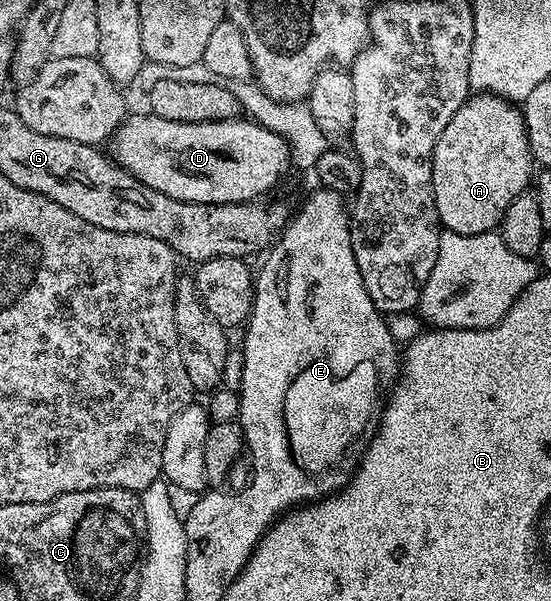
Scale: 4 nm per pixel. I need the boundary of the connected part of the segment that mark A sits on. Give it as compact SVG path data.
M494 93L468 96L453 119L449 119L445 131L441 131L437 147L433 147L433 195L440 226L446 232L457 235L481 235L498 230L505 211L509 211L509 203L513 203L517 195L528 192L533 181L531 165L533 158L522 108L516 102L497 97Z

